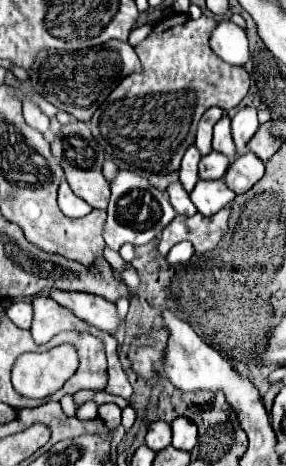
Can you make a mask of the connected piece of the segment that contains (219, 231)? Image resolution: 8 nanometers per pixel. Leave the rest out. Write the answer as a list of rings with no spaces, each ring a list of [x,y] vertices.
[[[230,207],[220,209],[212,217],[204,217],[198,212],[192,217],[176,215],[174,221],[162,233],[158,245],[160,255],[166,255],[170,247],[174,247],[180,241],[190,241],[198,255],[212,251],[222,239],[222,235],[228,231],[228,217],[230,217]]]

